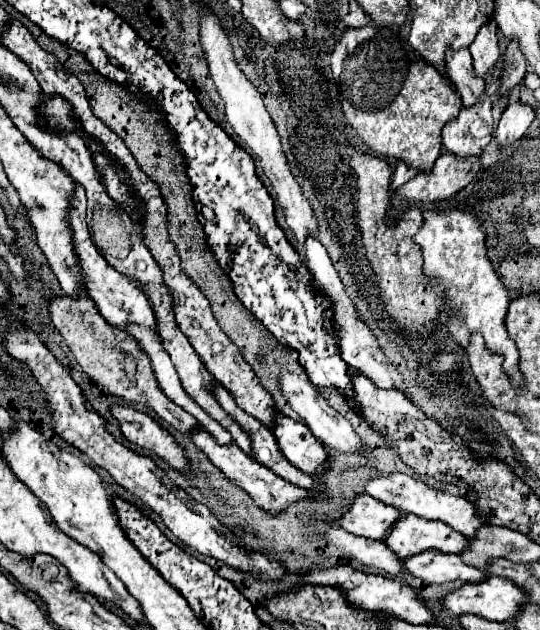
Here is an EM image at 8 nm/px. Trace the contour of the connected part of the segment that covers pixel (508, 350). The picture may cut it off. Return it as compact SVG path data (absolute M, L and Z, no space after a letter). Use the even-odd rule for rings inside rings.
M423 209L423 225L419 233L415 233L415 243L421 247L425 257L425 275L429 279L439 279L447 299L455 307L459 319L449 317L447 325L451 335L467 347L471 333L479 333L485 337L485 343L491 351L505 357L503 369L509 373L513 385L523 383L519 369L517 369L517 347L507 335L505 329L505 315L509 307L509 295L503 283L499 281L497 273L491 267L491 261L487 259L485 249L485 229L483 223L463 209L449 209L449 211L431 211Z

